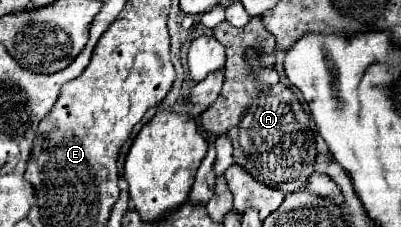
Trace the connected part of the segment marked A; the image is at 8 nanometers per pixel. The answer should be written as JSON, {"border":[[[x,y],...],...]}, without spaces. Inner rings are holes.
{"border":[[[260,16],[242,28],[222,22],[212,32],[214,38],[226,46],[224,86],[218,100],[196,118],[200,128],[210,136],[228,136],[234,146],[234,164],[244,168],[254,180],[286,194],[302,190],[302,184],[306,184],[306,176],[310,176],[316,158],[312,120],[292,88],[284,84],[264,86],[256,82],[244,62],[244,50],[248,46],[256,46],[266,56],[272,56],[274,36],[262,28]]]}

